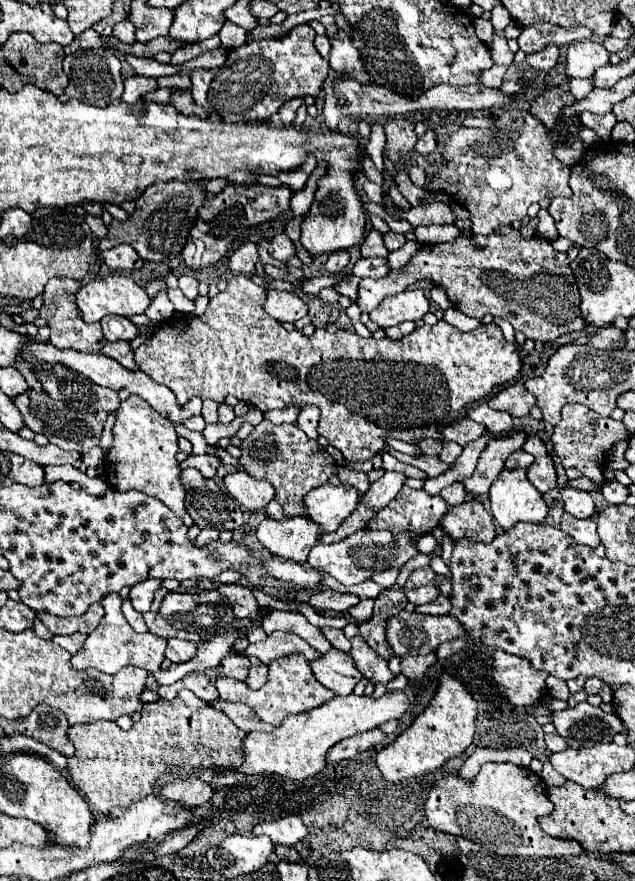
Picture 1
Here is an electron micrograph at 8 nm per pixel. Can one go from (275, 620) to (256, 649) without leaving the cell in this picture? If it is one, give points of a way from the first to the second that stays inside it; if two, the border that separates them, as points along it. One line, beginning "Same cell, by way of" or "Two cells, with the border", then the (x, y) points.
Two cells, with the border (267, 635), (273, 634), (275, 631), (296, 634), (296, 636), (300, 636), (302, 640), (308, 642), (312, 648), (319, 650), (321, 655)

